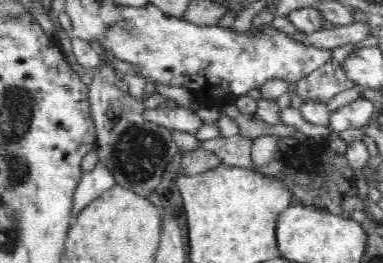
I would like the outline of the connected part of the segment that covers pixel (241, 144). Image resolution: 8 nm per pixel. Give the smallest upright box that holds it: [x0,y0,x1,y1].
[197,135,253,168]

